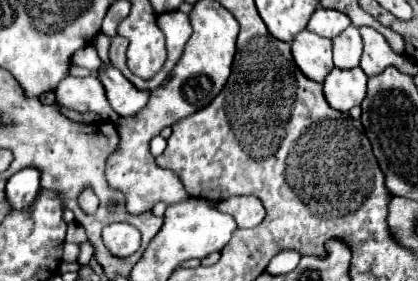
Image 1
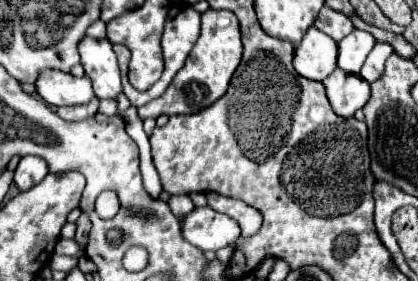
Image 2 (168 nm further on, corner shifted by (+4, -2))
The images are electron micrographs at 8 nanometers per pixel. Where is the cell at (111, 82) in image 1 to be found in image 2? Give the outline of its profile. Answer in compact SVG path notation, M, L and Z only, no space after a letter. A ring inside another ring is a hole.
M84 36L78 44L80 62L86 70L86 76L92 80L96 98L116 98L122 92L120 86L120 68L112 44L108 38L96 40Z

